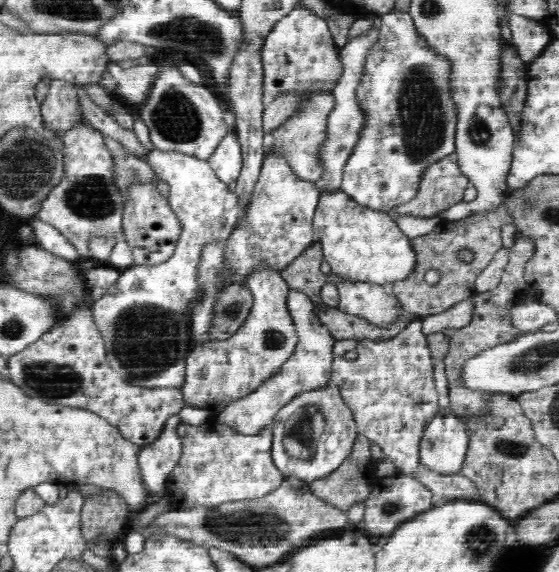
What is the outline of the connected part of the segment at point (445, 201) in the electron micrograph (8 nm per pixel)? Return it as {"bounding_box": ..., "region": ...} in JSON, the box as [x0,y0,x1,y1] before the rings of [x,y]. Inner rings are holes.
{"bounding_box":[392,153,469,220],"region":[[[451,153],[424,171],[419,181],[419,191],[410,201],[392,209],[392,219],[396,220],[398,215],[437,216],[463,201],[469,183],[469,179],[460,171],[457,155]]]}

